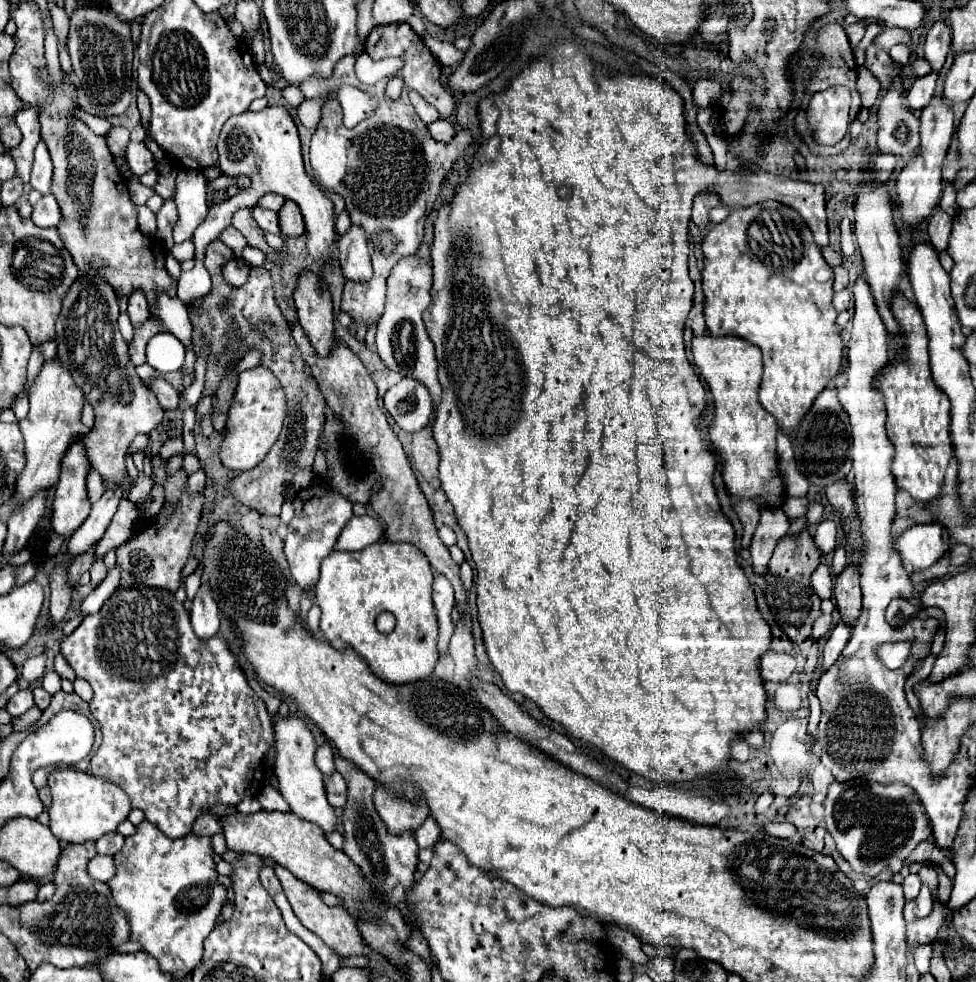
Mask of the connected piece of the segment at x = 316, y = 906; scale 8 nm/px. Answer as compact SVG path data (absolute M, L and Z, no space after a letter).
M276 864L274 866L274 872L282 884L282 890L294 910L294 914L298 916L298 920L308 928L312 930L316 936L320 936L334 952L338 952L340 956L360 956L364 952L364 940L358 932L358 926L356 926L356 920L352 914L348 914L342 906L326 906L320 898L320 892L312 886L308 886L306 882L302 882L300 878L296 878L290 870L286 870L284 866Z

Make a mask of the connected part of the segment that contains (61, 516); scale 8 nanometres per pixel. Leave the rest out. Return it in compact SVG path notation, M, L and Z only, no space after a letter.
M70 444L62 458L62 470L60 480L54 488L54 502L52 502L52 530L56 534L62 534L64 538L72 536L72 532L78 530L78 526L88 518L90 514L90 500L86 494L86 476L90 472L90 460L82 448L82 444Z

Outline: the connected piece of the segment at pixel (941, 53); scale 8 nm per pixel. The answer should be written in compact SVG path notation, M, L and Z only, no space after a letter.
M936 22L926 36L924 42L924 56L930 62L932 70L940 70L946 62L946 56L950 52L950 42L952 42L952 30L944 22Z

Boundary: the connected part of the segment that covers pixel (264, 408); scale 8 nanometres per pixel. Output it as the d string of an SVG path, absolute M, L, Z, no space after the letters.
M264 366L244 370L238 378L238 390L228 414L226 426L228 432L224 434L224 442L220 448L220 458L224 466L242 472L254 468L260 460L264 460L272 444L278 440L284 418L286 418L286 396L276 376L272 376L272 372L268 372L268 368Z

